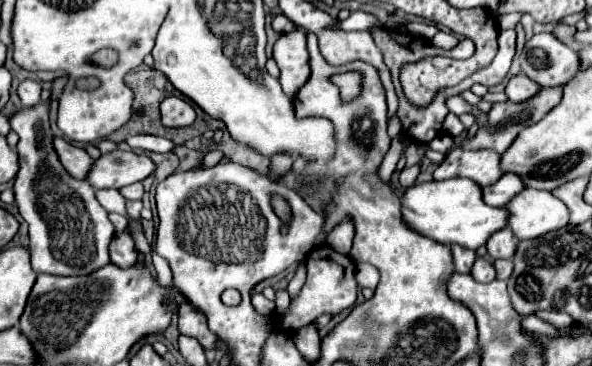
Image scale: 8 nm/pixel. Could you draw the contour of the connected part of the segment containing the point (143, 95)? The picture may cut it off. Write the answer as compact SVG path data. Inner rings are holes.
M143 69L143 71L133 71L133 73L129 73L127 77L125 77L125 83L133 89L133 93L135 93L135 101L133 101L133 115L131 115L131 119L129 119L129 123L125 123L121 129L117 129L117 133L113 133L109 139L111 141L115 141L115 143L121 143L121 141L127 141L131 135L139 135L139 133L149 133L149 135L161 135L161 137L167 137L167 139L171 139L175 145L183 145L185 141L189 141L189 139L193 139L197 133L203 133L203 131L207 131L211 125L221 125L221 121L215 121L213 117L209 117L207 113L203 113L197 105L195 105L195 109L197 109L197 119L195 119L195 123L191 125L191 127L179 127L179 129L171 129L171 127L165 127L163 123L161 123L161 113L159 113L159 103L165 99L165 97L169 97L169 95L173 95L175 93L175 89L173 89L173 85L169 83L169 79L161 73L161 71L157 71L157 69Z

